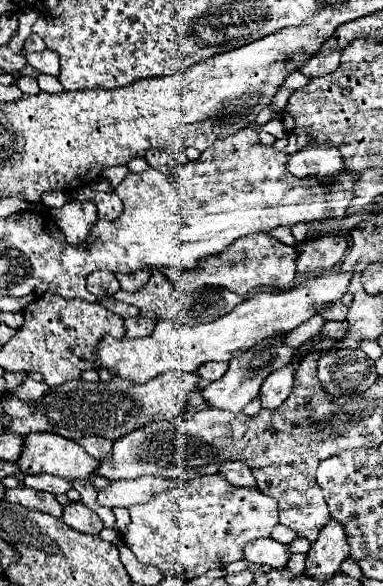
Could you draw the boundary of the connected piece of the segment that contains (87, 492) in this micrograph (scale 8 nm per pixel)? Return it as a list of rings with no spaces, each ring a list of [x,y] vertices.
[[[31,432],[31,434],[25,436],[25,444],[23,444],[21,456],[17,460],[17,466],[19,466],[19,470],[23,474],[41,474],[41,472],[45,472],[45,474],[53,474],[53,476],[61,476],[61,478],[71,480],[75,484],[75,490],[81,494],[83,504],[89,506],[93,512],[99,514],[99,518],[103,520],[103,526],[105,528],[113,528],[115,516],[113,516],[111,508],[97,506],[97,492],[95,492],[95,488],[91,488],[91,486],[85,484],[87,476],[93,476],[95,474],[95,468],[99,464],[77,442],[73,442],[69,438],[63,438],[59,434],[51,434],[51,432]]]

